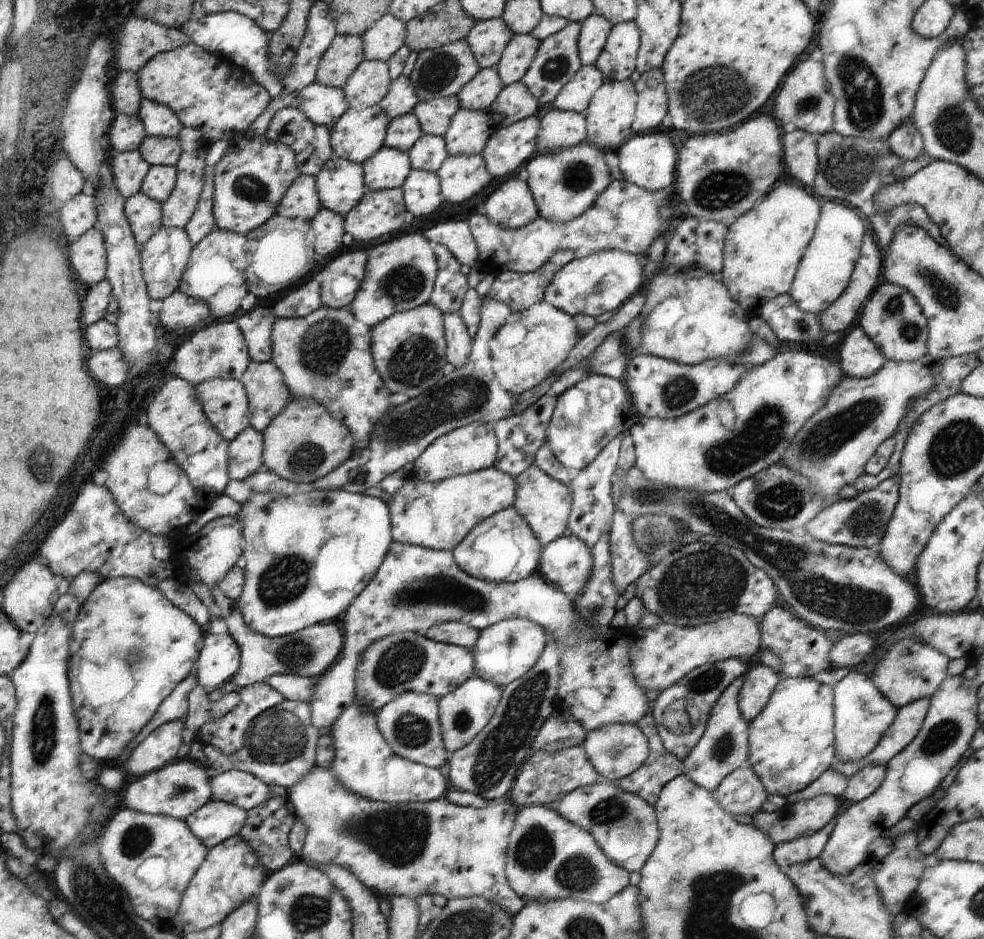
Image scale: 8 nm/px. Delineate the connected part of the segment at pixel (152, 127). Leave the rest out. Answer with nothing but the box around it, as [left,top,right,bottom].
[138,99,183,138]

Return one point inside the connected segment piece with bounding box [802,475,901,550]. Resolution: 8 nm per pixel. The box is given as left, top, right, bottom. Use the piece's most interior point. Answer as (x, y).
(862, 521)

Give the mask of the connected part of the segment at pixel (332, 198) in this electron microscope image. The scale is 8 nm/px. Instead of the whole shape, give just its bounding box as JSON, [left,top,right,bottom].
[315,156,369,217]

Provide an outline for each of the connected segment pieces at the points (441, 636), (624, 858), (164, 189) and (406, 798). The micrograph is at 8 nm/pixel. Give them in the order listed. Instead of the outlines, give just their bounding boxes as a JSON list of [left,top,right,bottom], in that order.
[[417,621,480,651],[553,782,659,873],[140,165,177,203],[331,700,451,804]]

